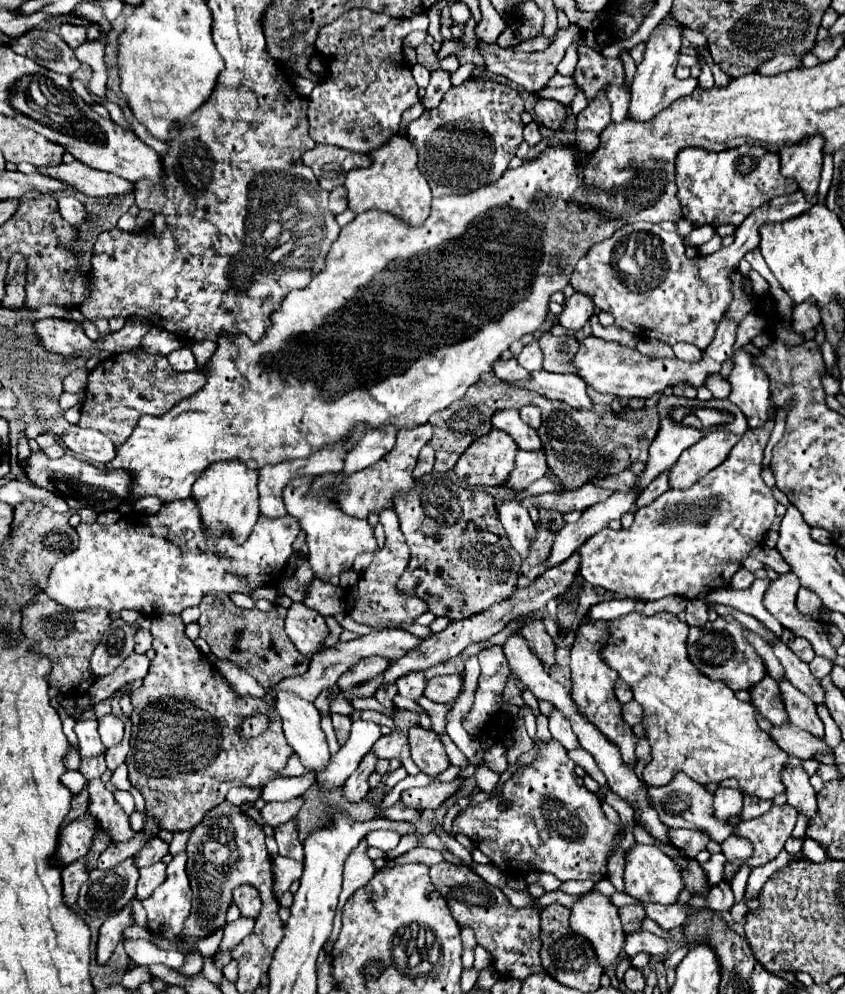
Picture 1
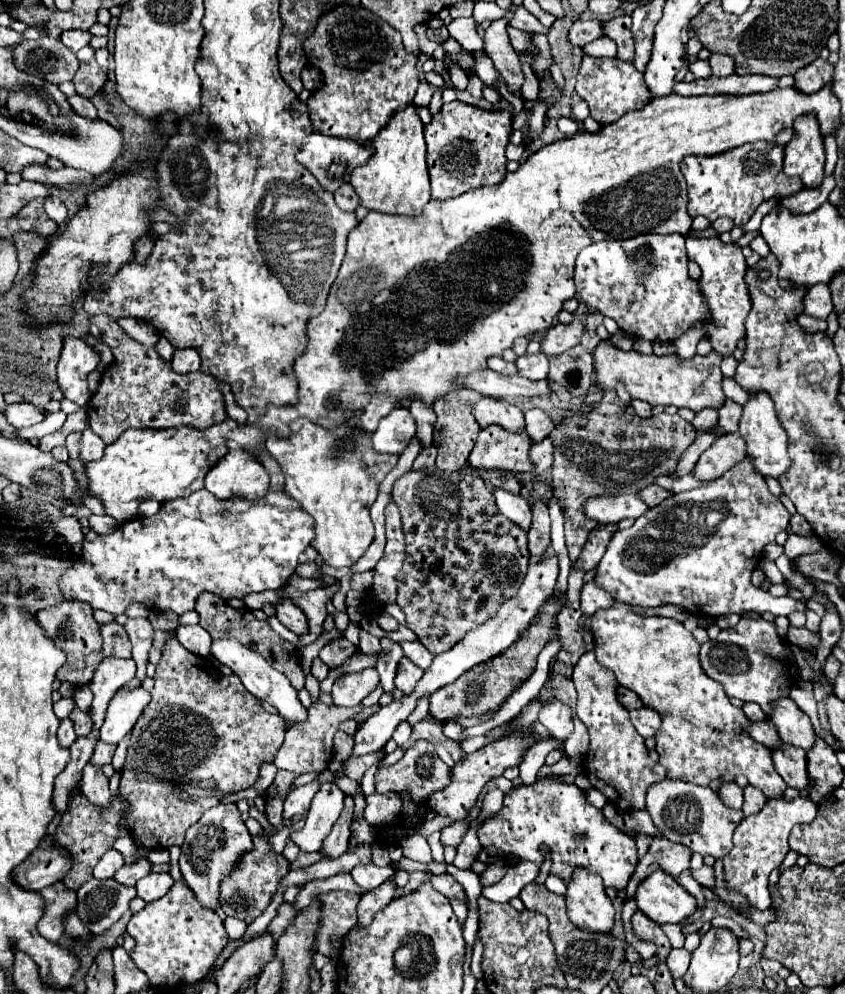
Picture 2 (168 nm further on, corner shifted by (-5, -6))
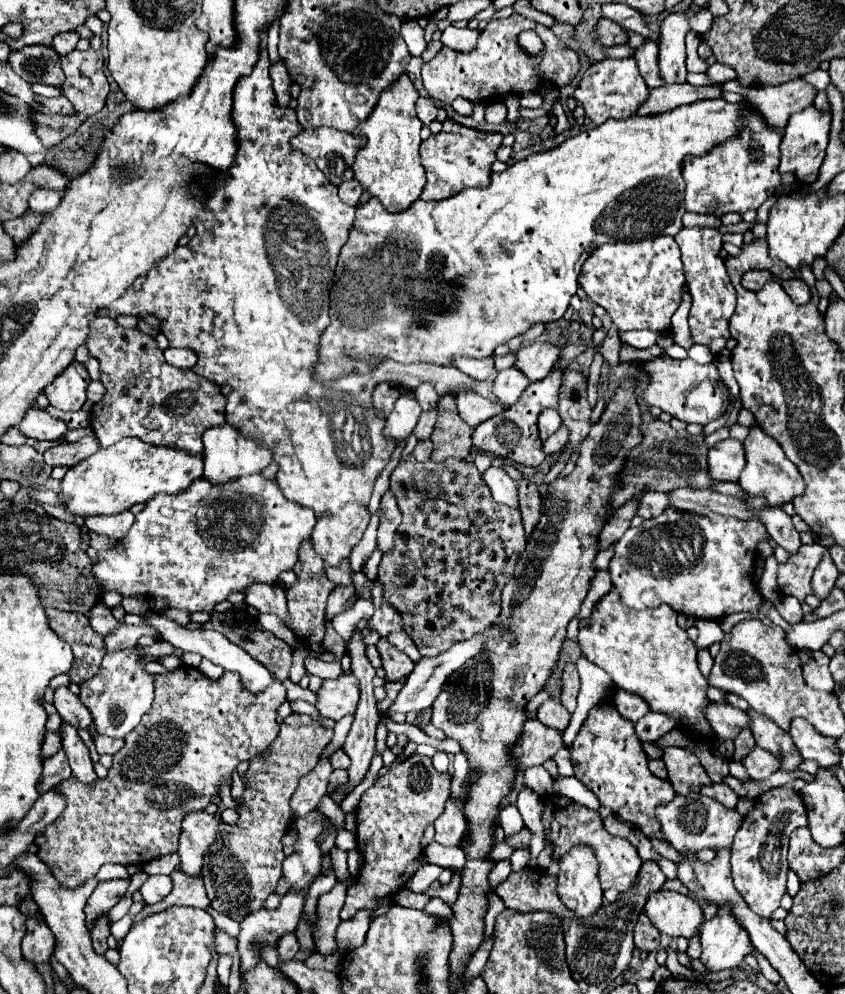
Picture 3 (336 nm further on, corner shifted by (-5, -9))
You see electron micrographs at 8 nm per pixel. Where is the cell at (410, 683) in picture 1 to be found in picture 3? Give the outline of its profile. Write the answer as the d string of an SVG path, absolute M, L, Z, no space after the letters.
M385 640L377 642L377 650L379 650L379 654L381 654L383 668L385 668L385 672L387 672L387 680L389 680L389 682L405 680L405 678L409 676L409 672L413 672L415 664L411 662L411 658L409 658L405 652L393 648L389 642L385 642Z

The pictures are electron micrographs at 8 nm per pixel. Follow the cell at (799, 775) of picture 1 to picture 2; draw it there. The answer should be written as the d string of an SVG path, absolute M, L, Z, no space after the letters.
M781 743L777 749L771 749L773 765L777 773L783 777L783 781L797 789L801 797L807 797L807 753L803 749L797 749L793 745Z

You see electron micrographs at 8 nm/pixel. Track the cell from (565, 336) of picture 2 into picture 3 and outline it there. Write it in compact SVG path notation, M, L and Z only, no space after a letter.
M553 342L527 344L517 352L515 368L521 368L521 372L525 372L533 382L543 380L557 364L559 352L561 352L559 344Z

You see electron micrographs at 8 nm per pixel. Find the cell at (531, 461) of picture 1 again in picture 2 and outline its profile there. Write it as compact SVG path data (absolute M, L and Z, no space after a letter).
M547 437L539 443L533 443L529 455L531 455L531 461L533 461L537 473L547 471L553 465L553 441Z

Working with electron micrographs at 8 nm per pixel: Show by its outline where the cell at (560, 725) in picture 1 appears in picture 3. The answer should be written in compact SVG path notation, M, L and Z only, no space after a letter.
M551 698L547 702L543 702L537 710L537 720L557 732L563 732L569 726L569 718L571 718L571 714L561 706L561 702L551 700Z

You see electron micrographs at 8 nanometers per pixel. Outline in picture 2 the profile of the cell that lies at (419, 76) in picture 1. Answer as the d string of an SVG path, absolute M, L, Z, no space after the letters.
M423 81L423 83L419 85L419 89L417 89L417 97L413 99L413 105L415 105L415 107L429 107L431 95L433 95L433 87Z

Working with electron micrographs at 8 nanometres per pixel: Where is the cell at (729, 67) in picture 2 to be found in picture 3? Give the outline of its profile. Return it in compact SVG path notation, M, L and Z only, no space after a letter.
M803 78L765 88L741 88L737 80L727 80L723 82L723 88L727 92L741 92L751 104L757 104L771 128L783 128L793 112L801 112L803 108L811 106L817 96L817 88Z

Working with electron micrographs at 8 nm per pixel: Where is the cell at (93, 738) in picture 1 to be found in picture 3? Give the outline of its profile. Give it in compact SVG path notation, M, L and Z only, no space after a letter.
M69 688L55 690L53 704L55 704L55 708L61 714L65 724L71 724L71 726L77 726L77 728L89 728L91 712L87 712L89 708L79 700L79 696L69 692Z

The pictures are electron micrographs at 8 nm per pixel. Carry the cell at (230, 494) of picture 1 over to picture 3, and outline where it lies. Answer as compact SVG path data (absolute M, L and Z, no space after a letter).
M223 424L223 426L215 426L209 428L203 436L203 460L205 460L205 474L203 478L209 480L211 484L225 484L231 480L237 480L241 476L251 476L251 474L261 474L269 464L271 464L271 452L257 446L255 440L243 438L241 432L237 432L237 428L233 428L231 424Z

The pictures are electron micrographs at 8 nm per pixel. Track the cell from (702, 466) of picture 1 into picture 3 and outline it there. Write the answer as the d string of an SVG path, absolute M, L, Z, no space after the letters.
M727 438L723 442L717 442L709 450L709 476L713 480L737 480L741 470L745 468L745 450L743 444Z

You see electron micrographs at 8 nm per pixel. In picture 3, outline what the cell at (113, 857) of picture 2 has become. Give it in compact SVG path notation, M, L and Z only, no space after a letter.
M105 864L105 866L101 866L101 870L97 872L97 880L101 882L101 880L109 880L109 878L127 878L129 874L127 874L127 870L125 870L125 866L119 866L119 864Z

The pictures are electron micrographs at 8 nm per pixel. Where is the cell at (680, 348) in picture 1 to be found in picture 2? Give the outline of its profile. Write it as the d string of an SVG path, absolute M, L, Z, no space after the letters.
M687 237L687 255L689 255L691 261L695 261L701 267L699 287L701 287L703 301L709 309L711 321L691 325L691 329L675 341L677 355L683 357L683 359L691 359L695 355L697 343L703 337L708 337L713 350L723 356L730 356L736 350L738 342L745 336L745 325L743 323L745 323L745 317L751 311L747 285L743 281L747 263L745 263L745 257L741 253L741 247L737 247L733 243L723 243L719 237L711 237L711 239L707 239L707 237Z

